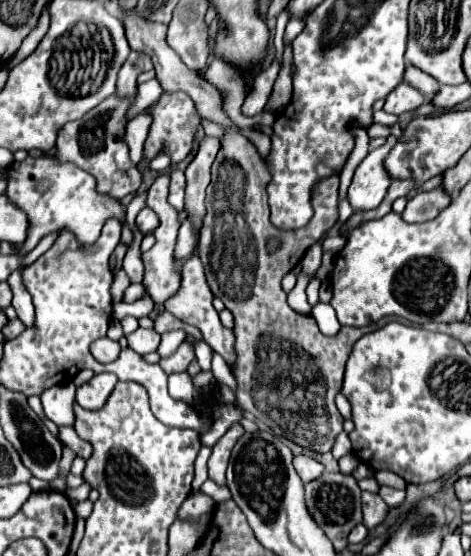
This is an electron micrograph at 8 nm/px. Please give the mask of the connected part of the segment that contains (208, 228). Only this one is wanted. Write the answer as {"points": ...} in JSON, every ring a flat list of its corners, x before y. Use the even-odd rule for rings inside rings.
{"points":[[128,17,124,25,130,47,152,59,160,85,166,91,188,93,196,103,198,113,224,129,220,151,212,165,212,181,206,189,206,217,200,229,200,261,210,291,214,297,222,299,226,309,234,315,234,347,238,355,234,365,234,377,238,381,236,403,260,423,268,425,276,437,286,437,306,449,326,453,342,431,344,419,334,405,334,397,342,389,344,365,352,345,366,333,366,329,342,327,334,337,322,335,312,315,302,315,286,303,286,293,282,291,280,281,298,265,324,231,334,227,338,219,338,177,328,177,328,181,316,185,312,197,314,217,304,229,278,231,268,219,266,185,270,177,266,163,256,147,240,133,240,127,226,115,224,93,180,61,176,51,166,43,166,25,140,21,138,17],[268,239,280,241,280,247,274,253,268,251]]}

